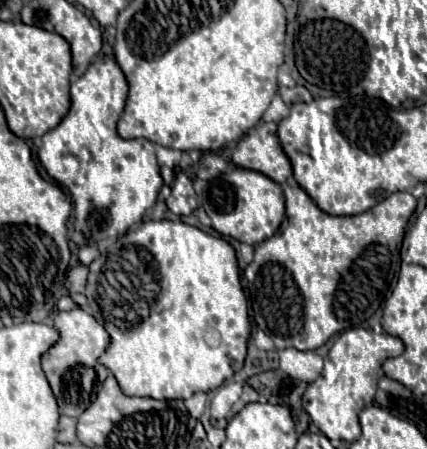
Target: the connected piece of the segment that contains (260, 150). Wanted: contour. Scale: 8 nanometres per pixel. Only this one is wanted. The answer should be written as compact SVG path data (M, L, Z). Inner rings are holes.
M260 123L258 129L244 135L232 151L230 163L238 169L258 171L276 183L284 183L292 175L292 165L276 135L276 123Z

